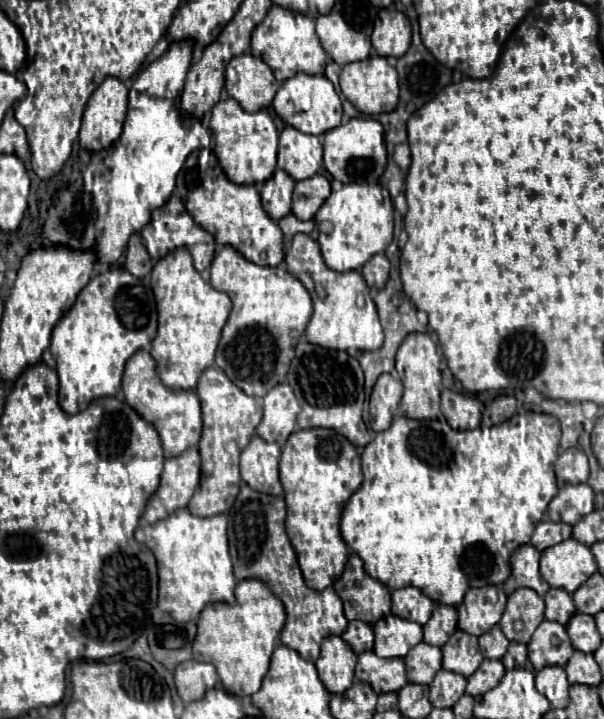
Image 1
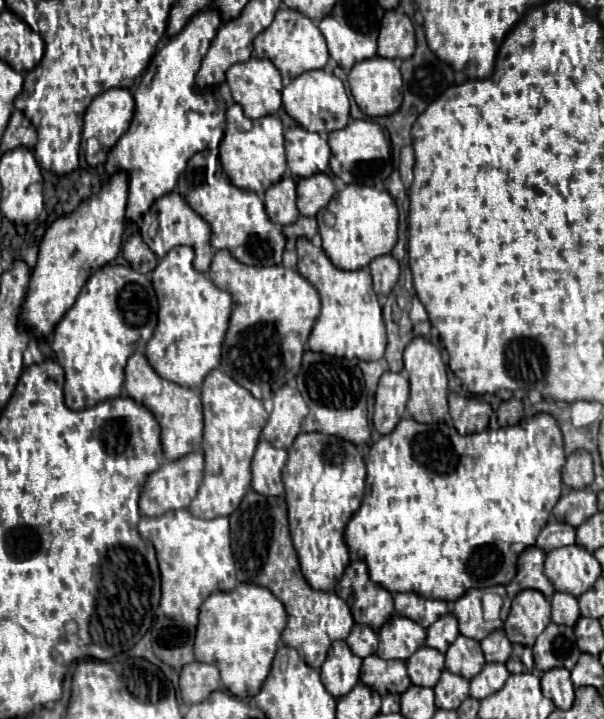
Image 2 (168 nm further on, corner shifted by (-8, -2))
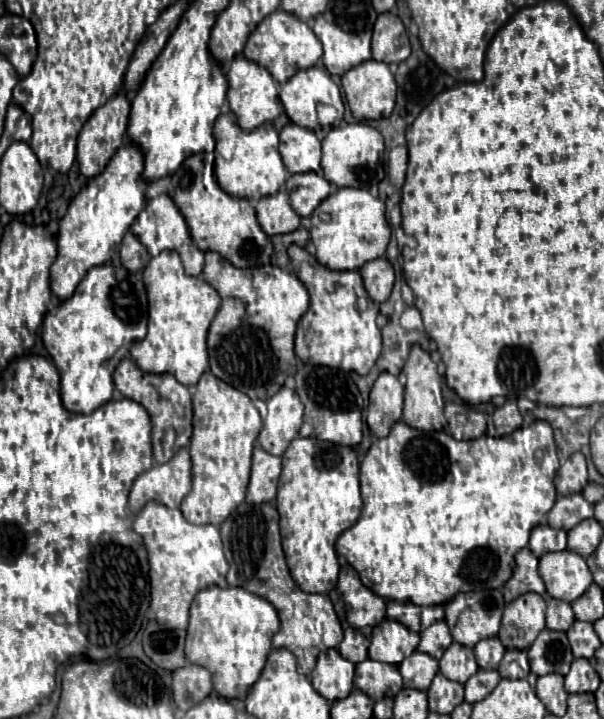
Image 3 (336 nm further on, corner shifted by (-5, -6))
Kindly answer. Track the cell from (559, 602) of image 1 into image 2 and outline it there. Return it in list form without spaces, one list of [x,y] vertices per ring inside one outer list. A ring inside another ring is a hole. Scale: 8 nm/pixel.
[[[555,592],[551,598],[553,604],[553,614],[551,620],[555,624],[565,624],[565,626],[575,626],[577,618],[579,618],[579,604],[577,598],[565,592]]]

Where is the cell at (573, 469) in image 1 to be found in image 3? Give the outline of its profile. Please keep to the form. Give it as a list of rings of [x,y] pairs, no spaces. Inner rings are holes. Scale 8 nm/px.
[[[574,452],[556,472],[554,478],[558,494],[574,494],[582,492],[588,484],[588,472],[586,472],[586,458],[582,452]]]

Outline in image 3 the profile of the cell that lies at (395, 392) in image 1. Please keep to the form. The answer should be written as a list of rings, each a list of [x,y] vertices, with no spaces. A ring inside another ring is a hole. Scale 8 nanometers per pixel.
[[[382,372],[372,386],[366,416],[372,434],[376,434],[378,438],[386,438],[392,424],[396,424],[402,418],[402,404],[404,404],[402,382],[396,376]]]

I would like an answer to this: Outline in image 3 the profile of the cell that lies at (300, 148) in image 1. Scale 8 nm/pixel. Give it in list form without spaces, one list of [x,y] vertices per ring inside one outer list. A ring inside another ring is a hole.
[[[286,124],[280,132],[280,140],[280,154],[290,174],[320,172],[322,146],[312,130]]]

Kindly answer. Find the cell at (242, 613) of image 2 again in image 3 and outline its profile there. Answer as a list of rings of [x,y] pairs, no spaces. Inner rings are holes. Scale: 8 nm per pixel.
[[[210,586],[192,602],[190,626],[186,636],[186,658],[192,664],[204,666],[212,672],[214,690],[232,700],[244,700],[252,684],[262,674],[268,652],[272,648],[272,636],[278,632],[280,620],[276,608],[240,587],[218,588]]]

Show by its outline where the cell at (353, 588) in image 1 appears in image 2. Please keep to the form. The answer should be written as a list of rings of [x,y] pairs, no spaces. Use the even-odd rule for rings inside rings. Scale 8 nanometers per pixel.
[[[353,560],[345,568],[343,578],[335,586],[335,594],[349,604],[357,624],[369,624],[375,632],[379,632],[381,624],[395,614],[393,596],[369,580],[367,566],[361,560]]]

